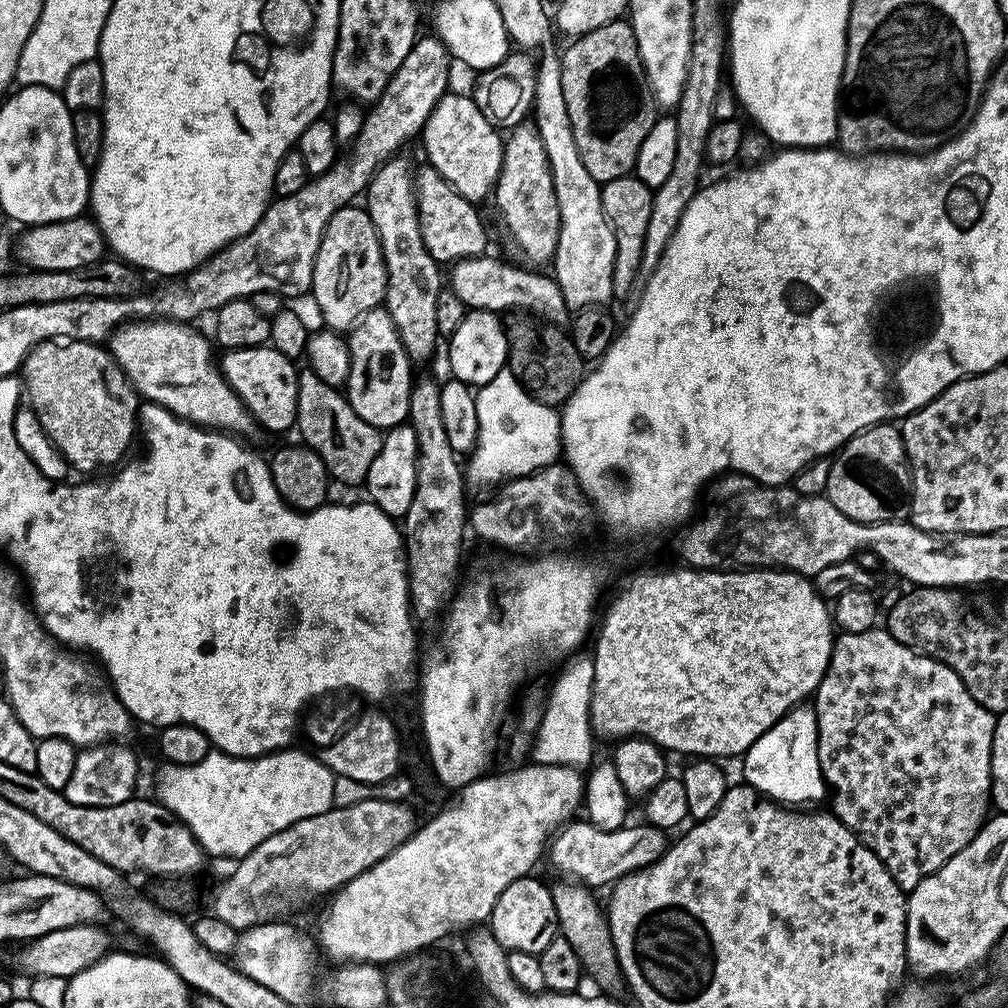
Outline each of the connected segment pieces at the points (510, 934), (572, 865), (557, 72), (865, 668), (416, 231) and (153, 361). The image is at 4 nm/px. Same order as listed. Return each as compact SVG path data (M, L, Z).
M529 874L518 878L518 882L510 882L510 886L502 890L490 917L490 930L506 950L539 956L542 950L546 950L546 946L550 946L550 942L558 939L561 926L553 889L548 889L534 877L535 875Z
M588 820L578 821L569 821L568 824L557 831L548 846L548 859L550 858L550 862L556 871L566 876L564 878L576 881L589 888L606 885L606 887L609 887L632 872L648 868L659 861L670 846L670 840L666 838L668 836L667 831L660 827L654 827L647 822L641 822L638 826L630 824L617 831L604 831Z
M559 51L544 52L538 56L534 125L544 140L553 170L555 193L558 194L560 230L554 257L554 276L569 307L578 310L602 306L609 303L609 299L613 299L613 268L617 240L601 204L601 185L594 178L590 178L590 170L586 170L572 137L572 123L566 114L566 101L562 95L560 57Z
M879 627L871 628L869 632L862 634L846 632L835 637L828 669L814 693L814 707L818 722L818 762L825 785L830 789L830 796L836 799L834 815L851 832L855 832L871 852L876 853L876 857L884 863L886 870L890 870L900 888L910 890L918 886L922 878L934 874L943 864L950 862L950 858L954 858L958 850L966 847L980 833L980 827L990 815L992 743L996 716L971 696L962 677L950 666L935 660L934 657L925 656L915 648L908 648L895 640L887 630Z
M404 154L393 155L372 176L368 183L366 210L380 235L384 264L388 267L388 289L383 307L394 318L394 324L404 342L408 357L417 365L424 364L441 339L438 330L438 298L441 265L432 257L420 226L420 206L416 193L417 173Z
M153 318L116 329L110 351L145 401L160 404L180 419L209 430L248 432L254 425L253 413L229 384L217 357L212 357L213 341L209 340L191 323Z

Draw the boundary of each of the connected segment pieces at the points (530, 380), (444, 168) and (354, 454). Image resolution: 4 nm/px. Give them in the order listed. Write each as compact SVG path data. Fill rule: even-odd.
M527 310L507 313L502 323L508 339L507 367L519 378L520 384L531 396L535 396L543 404L563 406L586 375L586 361L582 354L578 354L571 335Z
M449 91L436 103L424 123L420 140L429 158L429 165L442 174L472 204L479 205L493 195L500 177L504 156L504 140L493 122L484 115L475 99Z
M311 370L300 372L300 406L296 410L295 427L300 428L303 443L313 448L324 459L324 465L328 468L328 475L333 481L341 480L344 484L363 485L370 474L370 466L374 466L374 458L378 458L378 450L382 450L384 437L381 429L370 426L354 410L354 406L348 400L347 395L339 388L331 388L322 382Z

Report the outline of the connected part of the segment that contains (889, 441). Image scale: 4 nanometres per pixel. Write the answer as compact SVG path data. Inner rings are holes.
M895 423L874 424L853 436L843 448L835 453L830 470L826 495L846 518L854 518L863 524L877 524L887 520L908 520L912 514L912 469L908 466L908 455L904 439Z

